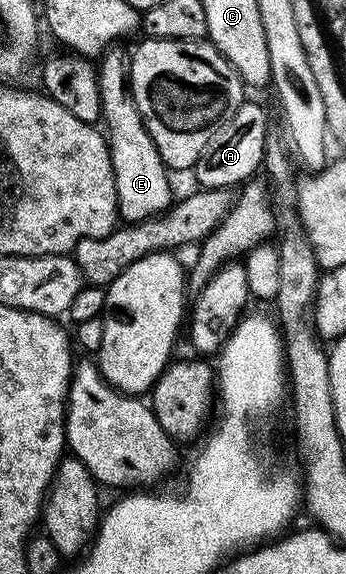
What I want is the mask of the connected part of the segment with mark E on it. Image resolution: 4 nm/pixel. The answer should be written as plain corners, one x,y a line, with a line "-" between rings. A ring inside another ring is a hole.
105,52
102,57
104,62
98,65
102,99
100,115
103,128
106,130
112,178
116,184
118,213
125,222
135,223
144,220
145,217
154,217
157,213
163,213
168,208
173,200
172,189
168,186
170,170
165,165
158,147
152,142
142,115
134,103
125,58
123,61
118,54
112,52

